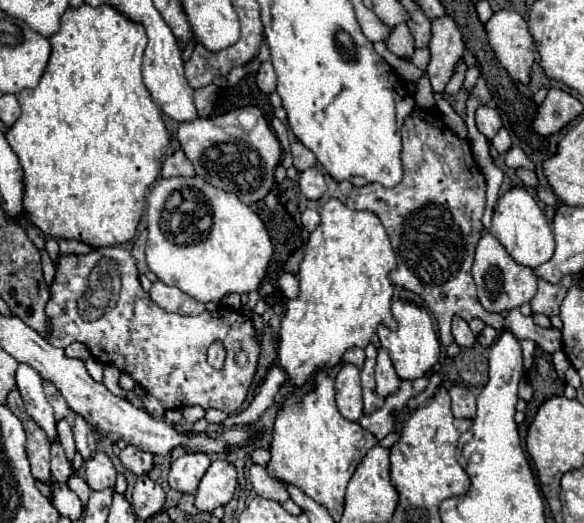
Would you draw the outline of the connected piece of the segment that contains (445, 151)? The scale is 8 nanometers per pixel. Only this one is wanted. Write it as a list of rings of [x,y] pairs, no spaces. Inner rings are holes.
[[[414,109],[402,125],[402,163],[404,163],[404,179],[396,187],[382,187],[378,183],[368,183],[364,187],[354,187],[350,197],[348,197],[348,207],[358,209],[358,211],[372,211],[380,217],[382,225],[386,227],[386,233],[392,241],[398,269],[390,273],[390,281],[394,285],[402,285],[408,291],[420,295],[440,329],[440,343],[448,347],[452,343],[452,333],[450,333],[450,321],[454,315],[460,315],[464,321],[472,319],[482,319],[484,323],[492,325],[494,329],[508,327],[504,325],[504,319],[498,313],[486,311],[478,297],[476,297],[476,285],[472,279],[472,263],[474,263],[474,249],[478,245],[478,239],[482,237],[482,213],[486,207],[486,181],[482,181],[482,171],[478,165],[472,161],[470,149],[466,143],[456,139],[452,133],[446,131],[444,123],[440,121],[438,115]]]

